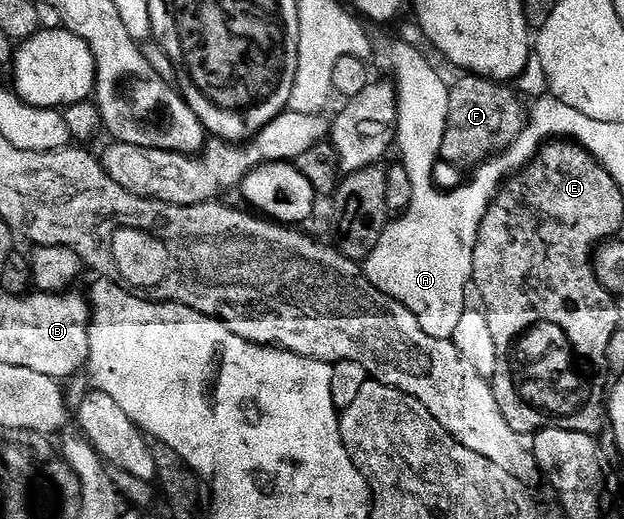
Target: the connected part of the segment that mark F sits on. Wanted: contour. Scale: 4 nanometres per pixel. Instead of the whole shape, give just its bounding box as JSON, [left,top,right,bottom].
[439,75,525,167]

